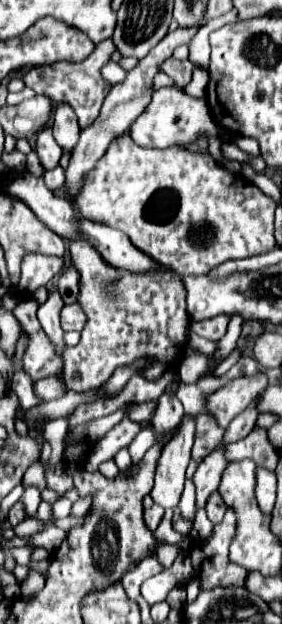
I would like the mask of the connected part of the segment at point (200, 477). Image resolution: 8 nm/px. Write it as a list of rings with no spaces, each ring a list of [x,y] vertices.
[[[218,447],[216,451],[212,451],[210,455],[206,455],[206,459],[202,459],[202,463],[198,465],[196,473],[194,473],[194,485],[196,485],[196,501],[198,507],[206,505],[206,499],[212,491],[218,489],[218,483],[222,479],[222,471],[230,465],[230,461],[224,455],[224,447]]]

